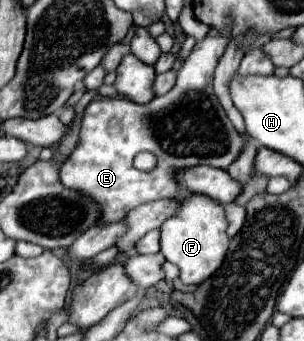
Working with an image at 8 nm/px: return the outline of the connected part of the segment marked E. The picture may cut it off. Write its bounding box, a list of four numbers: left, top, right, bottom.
[59,30,243,224]

